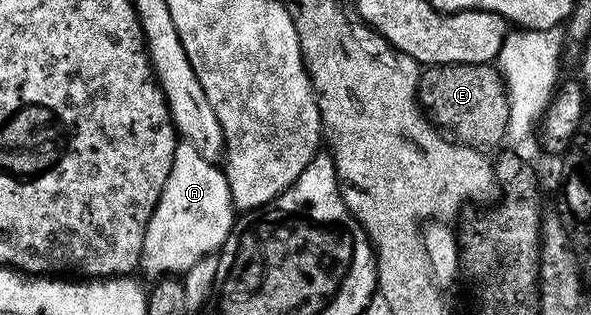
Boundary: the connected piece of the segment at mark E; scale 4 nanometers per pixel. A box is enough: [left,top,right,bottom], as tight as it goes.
[417,64,509,151]

